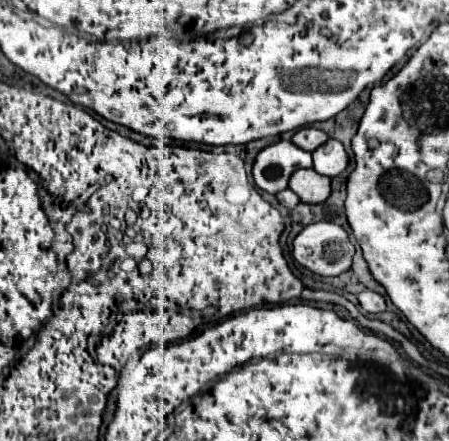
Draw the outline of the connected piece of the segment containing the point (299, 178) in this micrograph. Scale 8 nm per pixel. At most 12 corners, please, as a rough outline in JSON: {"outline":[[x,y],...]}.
{"outline":[[299,169],[289,189],[303,203],[319,205],[331,195],[331,179]]}

